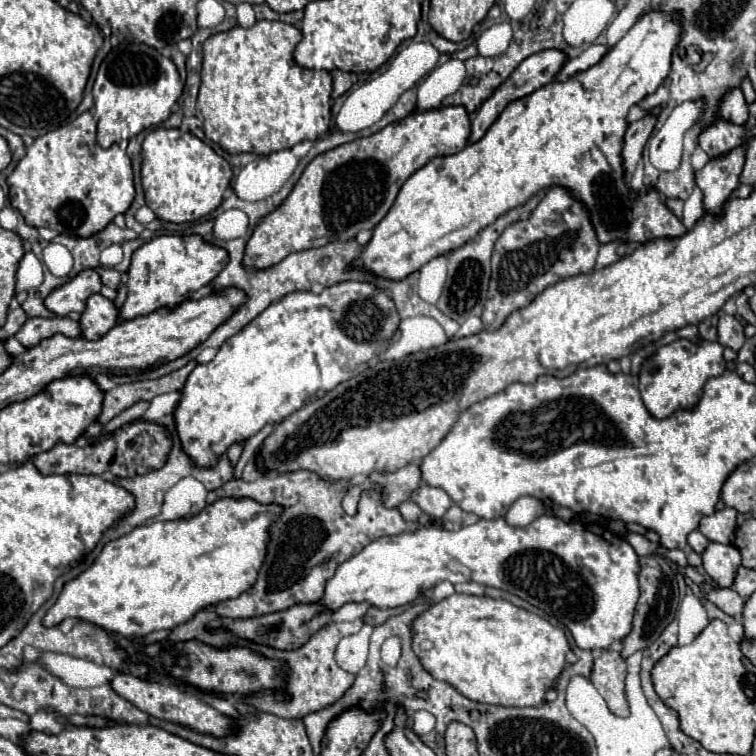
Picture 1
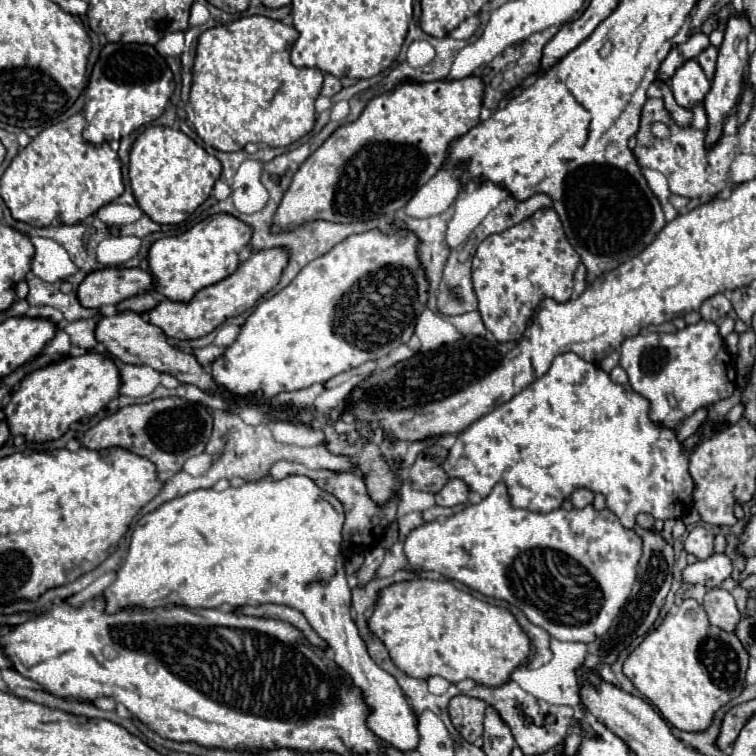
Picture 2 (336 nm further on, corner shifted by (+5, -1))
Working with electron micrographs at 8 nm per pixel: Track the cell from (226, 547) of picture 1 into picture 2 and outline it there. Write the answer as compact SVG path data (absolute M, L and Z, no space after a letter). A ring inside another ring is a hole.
M290 475L288 479L280 481L260 479L254 483L230 485L222 493L214 489L192 491L138 519L138 525L132 531L128 555L116 571L116 581L102 593L106 599L106 613L118 613L128 607L156 609L174 605L188 609L220 605L242 607L260 603L280 603L294 607L304 613L310 627L334 651L336 665L342 667L352 679L354 687L362 691L364 703L368 707L368 729L380 741L402 753L414 751L420 741L416 715L408 707L408 701L396 679L372 661L366 641L360 637L356 623L350 617L352 593L346 583L344 559L340 553L342 523L342 503L334 495L322 491L312 479L302 475Z

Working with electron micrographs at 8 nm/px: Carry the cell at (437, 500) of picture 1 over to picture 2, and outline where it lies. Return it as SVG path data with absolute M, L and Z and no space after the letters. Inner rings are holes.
M450 479L434 497L436 497L436 505L440 507L454 507L460 505L468 499L468 487L460 481L460 479Z

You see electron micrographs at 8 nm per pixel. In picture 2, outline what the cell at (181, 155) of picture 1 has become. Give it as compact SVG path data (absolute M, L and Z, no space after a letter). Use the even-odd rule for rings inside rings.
M152 125L146 131L138 135L138 139L132 145L130 151L130 185L132 193L138 201L138 207L154 221L160 225L176 225L186 221L186 215L194 213L210 195L214 183L220 179L222 167L216 157L206 153L196 141L192 141L188 135L182 131L176 131L172 127L162 127L162 125Z

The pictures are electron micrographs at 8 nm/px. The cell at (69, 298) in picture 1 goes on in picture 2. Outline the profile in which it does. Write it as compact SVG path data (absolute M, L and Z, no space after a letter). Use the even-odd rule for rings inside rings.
M104 267L84 277L78 287L82 307L96 309L100 305L116 305L122 299L144 293L152 287L152 275L144 269Z

